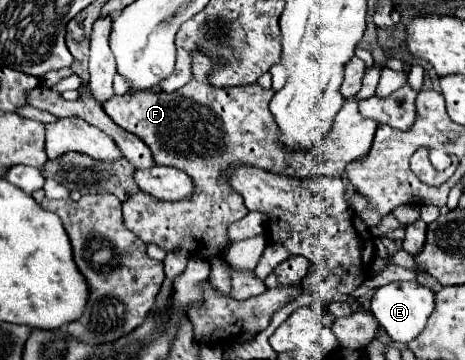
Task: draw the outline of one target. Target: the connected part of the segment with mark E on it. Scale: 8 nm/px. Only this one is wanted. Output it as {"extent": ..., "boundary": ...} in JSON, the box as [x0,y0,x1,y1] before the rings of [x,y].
{"extent":[372,281,434,343],"boundary":[[[416,281],[388,283],[384,287],[378,287],[372,297],[374,317],[386,329],[386,333],[398,343],[414,341],[414,337],[418,337],[422,333],[422,329],[426,327],[426,321],[432,311],[434,311],[434,293]]]}

